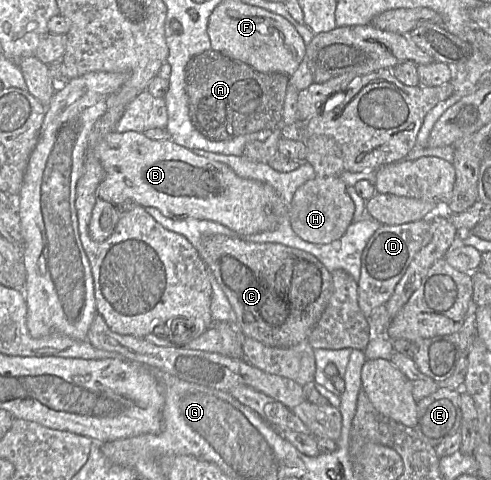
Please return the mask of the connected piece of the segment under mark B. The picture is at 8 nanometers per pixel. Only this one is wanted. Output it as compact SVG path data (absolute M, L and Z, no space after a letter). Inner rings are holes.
M112 131L105 135L98 143L96 147L96 156L105 171L105 177L97 189L97 196L98 198L108 201L114 205L118 204L121 213L125 206L139 205L144 208L154 207L157 208L164 216L171 219L195 218L210 220L220 223L239 234L256 234L264 231L271 231L276 228L280 217L284 214L285 204L278 193L270 185L256 180L241 178L227 165L196 155L193 151L176 144L171 140L152 140L147 138L143 133L134 131L127 131L123 133Z

